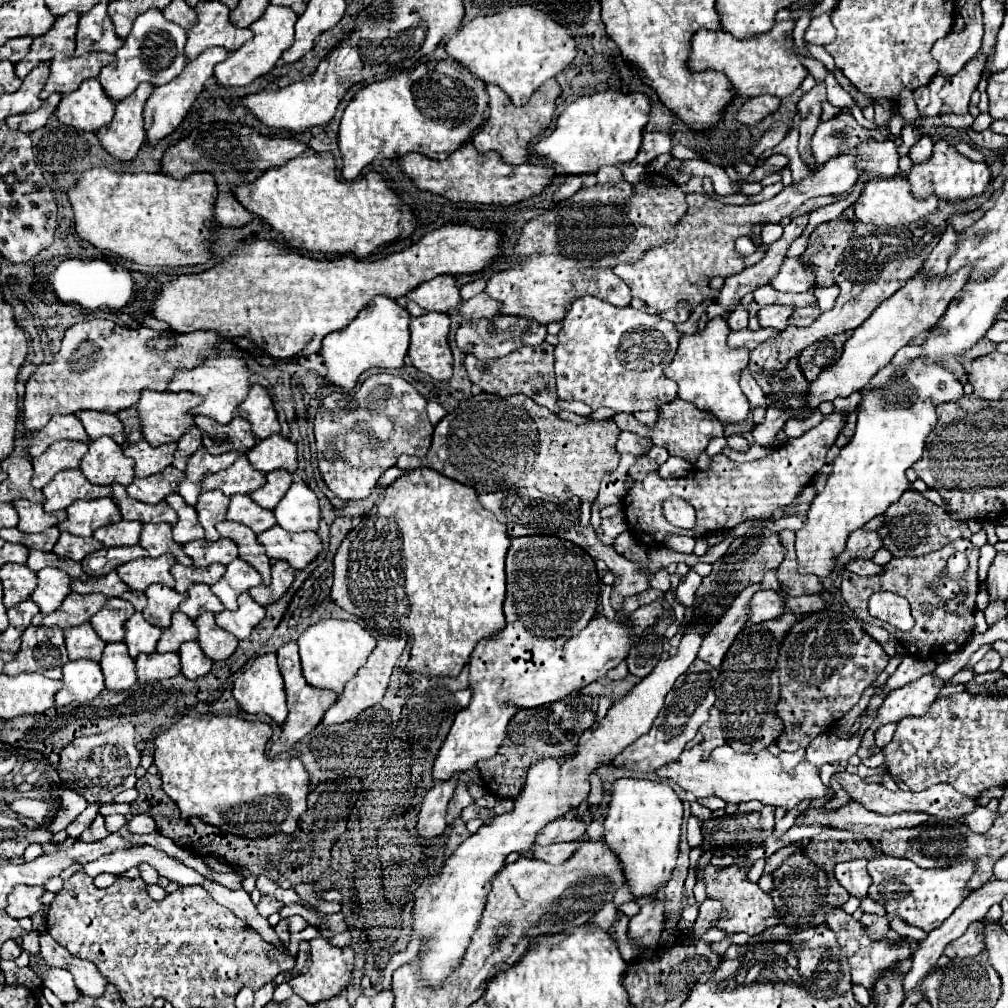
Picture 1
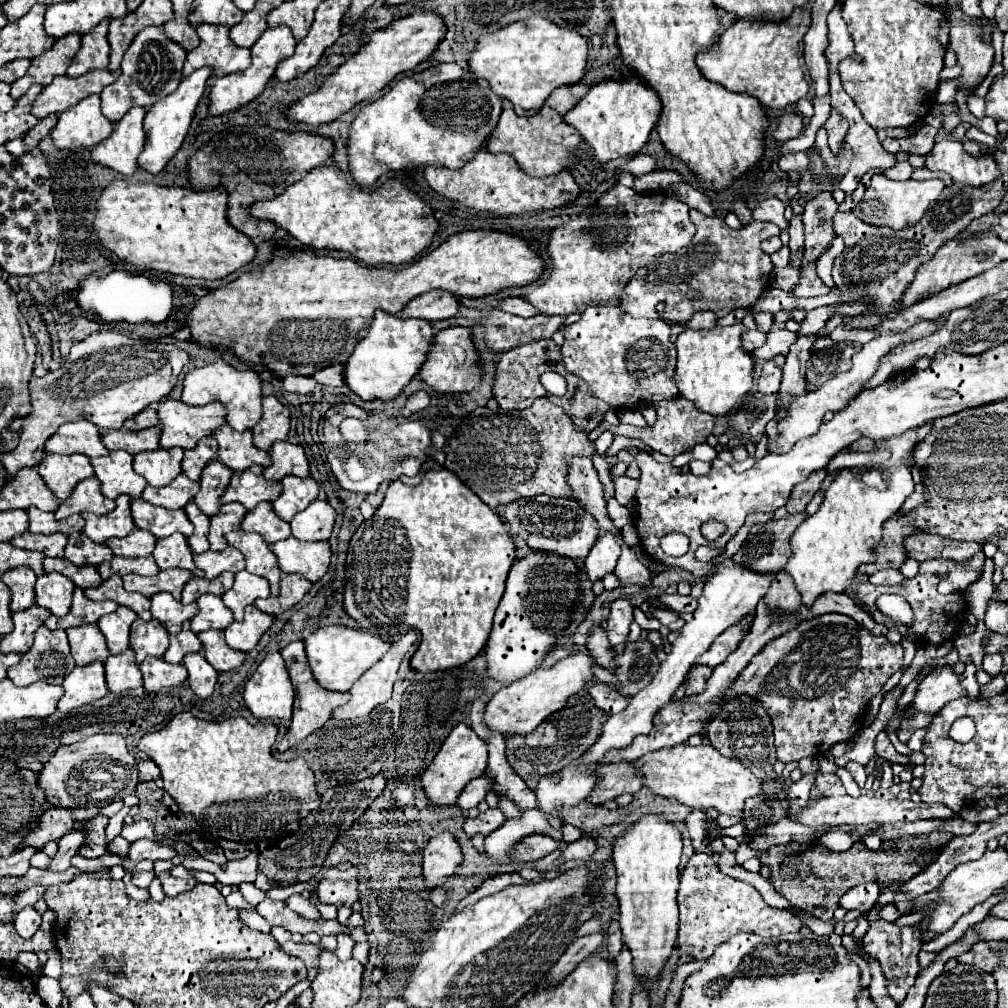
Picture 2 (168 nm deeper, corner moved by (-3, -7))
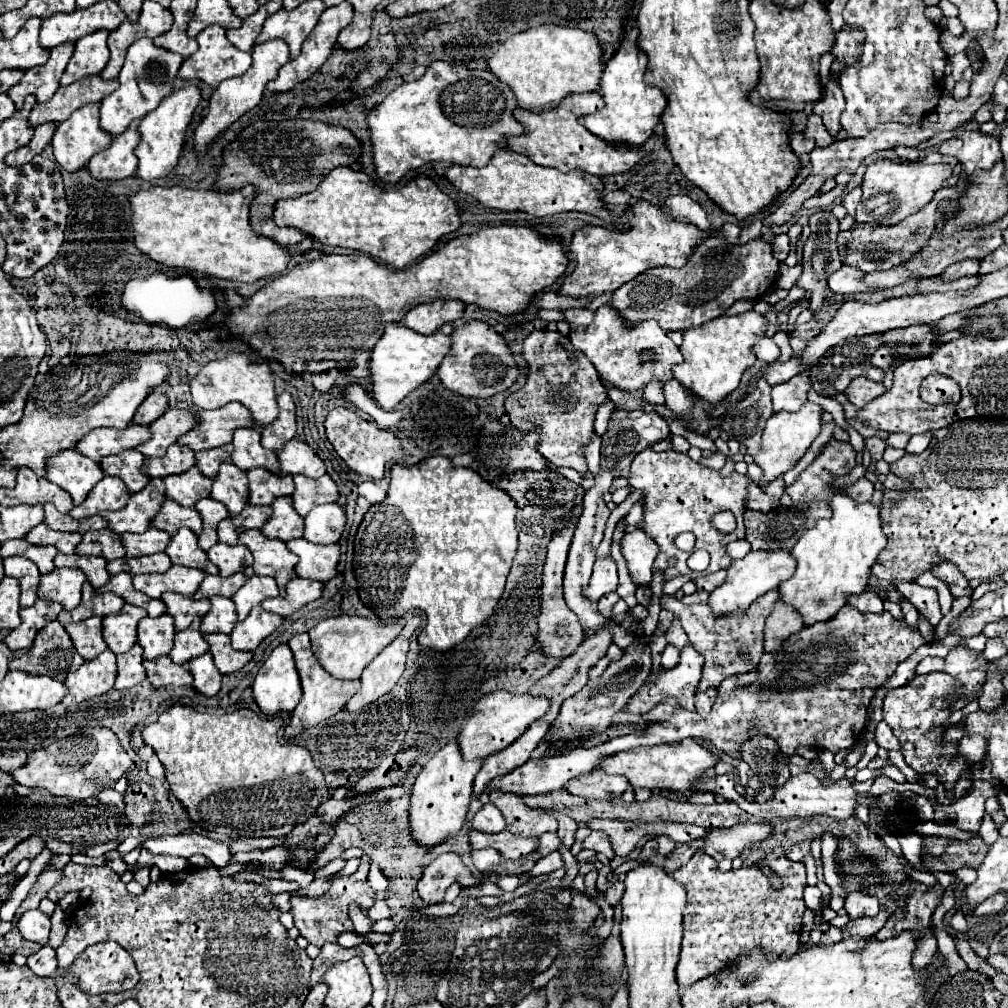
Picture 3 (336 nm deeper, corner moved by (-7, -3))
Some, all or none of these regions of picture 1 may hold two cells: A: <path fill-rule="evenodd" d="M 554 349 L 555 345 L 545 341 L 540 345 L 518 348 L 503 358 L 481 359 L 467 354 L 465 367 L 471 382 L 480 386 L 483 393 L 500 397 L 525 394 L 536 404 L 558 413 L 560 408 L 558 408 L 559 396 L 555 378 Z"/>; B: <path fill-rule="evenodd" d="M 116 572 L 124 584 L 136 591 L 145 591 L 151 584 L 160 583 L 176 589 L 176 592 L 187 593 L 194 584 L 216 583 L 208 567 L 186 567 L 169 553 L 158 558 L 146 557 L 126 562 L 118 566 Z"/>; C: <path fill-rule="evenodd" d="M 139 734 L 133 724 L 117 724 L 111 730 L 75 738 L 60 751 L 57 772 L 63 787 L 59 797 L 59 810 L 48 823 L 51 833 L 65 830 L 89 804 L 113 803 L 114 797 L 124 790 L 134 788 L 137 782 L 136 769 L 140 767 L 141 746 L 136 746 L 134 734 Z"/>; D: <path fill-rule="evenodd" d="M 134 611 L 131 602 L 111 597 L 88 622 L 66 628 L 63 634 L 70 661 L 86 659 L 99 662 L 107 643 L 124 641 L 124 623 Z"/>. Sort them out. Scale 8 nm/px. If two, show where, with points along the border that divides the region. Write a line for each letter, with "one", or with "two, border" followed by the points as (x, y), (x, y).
A: one
B: two, border (176, 562), (169, 569), (175, 588)
C: two, border (63, 788), (74, 789), (89, 803)
D: two, border (89, 621), (97, 635), (107, 642)

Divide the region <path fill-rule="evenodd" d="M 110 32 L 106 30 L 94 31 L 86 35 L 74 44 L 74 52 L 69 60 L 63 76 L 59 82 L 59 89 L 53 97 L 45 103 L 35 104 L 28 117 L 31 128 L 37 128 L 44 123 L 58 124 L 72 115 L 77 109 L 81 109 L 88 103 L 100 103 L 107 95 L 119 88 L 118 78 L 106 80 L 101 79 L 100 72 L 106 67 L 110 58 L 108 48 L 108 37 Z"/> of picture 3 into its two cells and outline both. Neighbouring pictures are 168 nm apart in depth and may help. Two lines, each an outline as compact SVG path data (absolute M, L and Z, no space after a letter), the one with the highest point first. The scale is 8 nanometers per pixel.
M106 30L94 31L74 44L74 52L69 60L59 86L71 85L80 79L100 75L110 58L108 37Z
M100 75L80 79L71 85L59 86L53 97L45 103L35 104L28 117L31 128L44 123L58 124L88 103L100 103L119 88L118 78L106 80Z

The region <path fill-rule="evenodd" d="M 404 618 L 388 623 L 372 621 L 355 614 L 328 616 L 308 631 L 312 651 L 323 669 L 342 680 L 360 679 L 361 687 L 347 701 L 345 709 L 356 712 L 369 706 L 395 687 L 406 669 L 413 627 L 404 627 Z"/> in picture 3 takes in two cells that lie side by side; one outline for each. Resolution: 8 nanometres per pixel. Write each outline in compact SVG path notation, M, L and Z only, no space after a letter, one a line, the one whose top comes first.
M338 614L321 620L308 631L308 635L315 657L329 675L336 679L354 680L360 679L373 658L399 636L404 622L404 618L381 623L360 615Z
M403 627L399 636L365 667L360 678L360 689L344 707L347 711L364 709L395 687L406 669L409 641L413 631L416 631L413 627Z

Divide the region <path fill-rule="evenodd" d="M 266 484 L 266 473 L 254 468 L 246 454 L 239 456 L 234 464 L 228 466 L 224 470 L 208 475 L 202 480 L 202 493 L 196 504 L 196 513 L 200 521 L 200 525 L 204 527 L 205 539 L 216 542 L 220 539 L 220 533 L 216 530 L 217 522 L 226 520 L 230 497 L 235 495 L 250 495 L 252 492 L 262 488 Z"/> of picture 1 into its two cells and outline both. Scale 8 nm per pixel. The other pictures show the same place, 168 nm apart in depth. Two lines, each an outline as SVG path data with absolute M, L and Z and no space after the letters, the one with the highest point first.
M246 454L224 470L208 475L202 480L203 491L222 491L224 495L250 495L266 484L266 473L254 468Z
M202 491L196 504L196 513L200 525L204 527L205 539L216 542L220 539L220 533L216 530L217 522L226 520L230 497L222 491Z

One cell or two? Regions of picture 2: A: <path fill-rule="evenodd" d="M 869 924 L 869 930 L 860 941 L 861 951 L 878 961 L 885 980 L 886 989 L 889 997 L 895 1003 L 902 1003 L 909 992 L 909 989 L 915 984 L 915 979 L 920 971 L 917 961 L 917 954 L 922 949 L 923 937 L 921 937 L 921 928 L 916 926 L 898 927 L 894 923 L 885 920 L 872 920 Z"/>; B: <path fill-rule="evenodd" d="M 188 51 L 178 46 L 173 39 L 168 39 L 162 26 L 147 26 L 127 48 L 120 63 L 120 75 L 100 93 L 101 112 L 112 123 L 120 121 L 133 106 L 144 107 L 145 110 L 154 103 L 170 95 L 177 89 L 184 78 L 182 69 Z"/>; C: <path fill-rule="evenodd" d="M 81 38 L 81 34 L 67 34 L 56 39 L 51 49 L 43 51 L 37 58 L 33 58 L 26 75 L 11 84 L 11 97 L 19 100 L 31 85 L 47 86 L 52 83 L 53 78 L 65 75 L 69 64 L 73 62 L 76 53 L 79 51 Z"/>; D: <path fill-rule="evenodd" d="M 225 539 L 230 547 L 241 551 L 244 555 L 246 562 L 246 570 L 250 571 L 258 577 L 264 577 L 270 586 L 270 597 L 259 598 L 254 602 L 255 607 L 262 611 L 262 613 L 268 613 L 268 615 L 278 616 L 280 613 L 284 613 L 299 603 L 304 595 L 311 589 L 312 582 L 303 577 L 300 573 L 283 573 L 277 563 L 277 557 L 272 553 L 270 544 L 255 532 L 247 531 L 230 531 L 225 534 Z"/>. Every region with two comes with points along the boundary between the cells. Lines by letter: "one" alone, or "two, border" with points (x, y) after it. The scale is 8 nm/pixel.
A: one
B: one
C: one
D: two, border (283, 573), (278, 585), (278, 593), (275, 596), (270, 596)

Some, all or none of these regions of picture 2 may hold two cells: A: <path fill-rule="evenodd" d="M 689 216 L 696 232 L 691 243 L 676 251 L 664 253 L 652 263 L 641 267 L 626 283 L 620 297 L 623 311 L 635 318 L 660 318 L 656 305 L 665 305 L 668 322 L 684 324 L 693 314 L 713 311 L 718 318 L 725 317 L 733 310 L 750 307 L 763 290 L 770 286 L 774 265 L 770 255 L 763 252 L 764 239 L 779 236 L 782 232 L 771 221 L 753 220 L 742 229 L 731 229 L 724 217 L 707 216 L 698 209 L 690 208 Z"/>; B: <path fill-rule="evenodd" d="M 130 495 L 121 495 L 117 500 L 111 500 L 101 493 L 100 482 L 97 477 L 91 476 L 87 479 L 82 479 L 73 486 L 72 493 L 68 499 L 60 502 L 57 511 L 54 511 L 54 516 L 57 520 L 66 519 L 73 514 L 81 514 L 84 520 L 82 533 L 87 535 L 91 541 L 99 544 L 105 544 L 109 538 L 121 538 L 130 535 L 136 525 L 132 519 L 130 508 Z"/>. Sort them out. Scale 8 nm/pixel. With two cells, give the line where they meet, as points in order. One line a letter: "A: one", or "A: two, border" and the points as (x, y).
A: one
B: two, border (115, 500), (114, 508), (105, 514), (95, 514), (89, 511), (84, 511), (81, 514)

